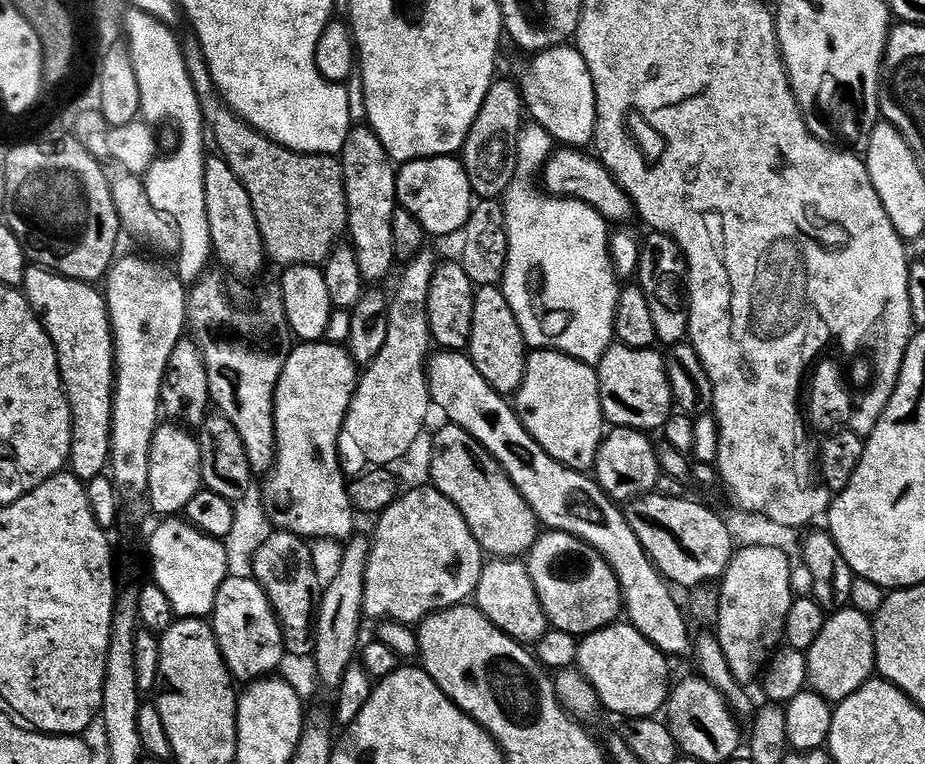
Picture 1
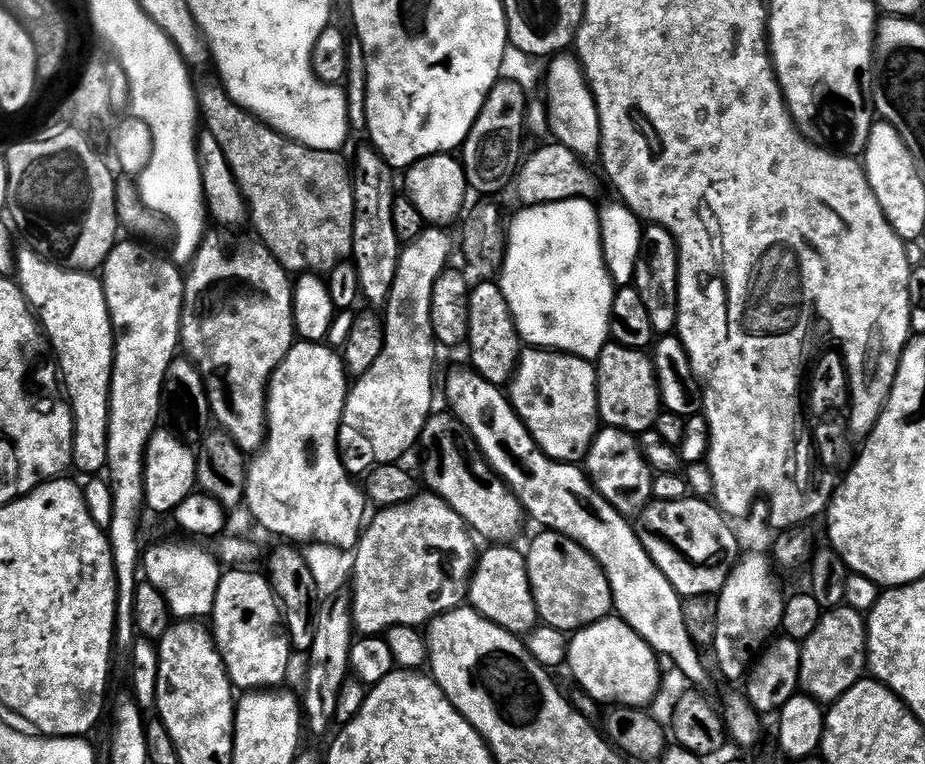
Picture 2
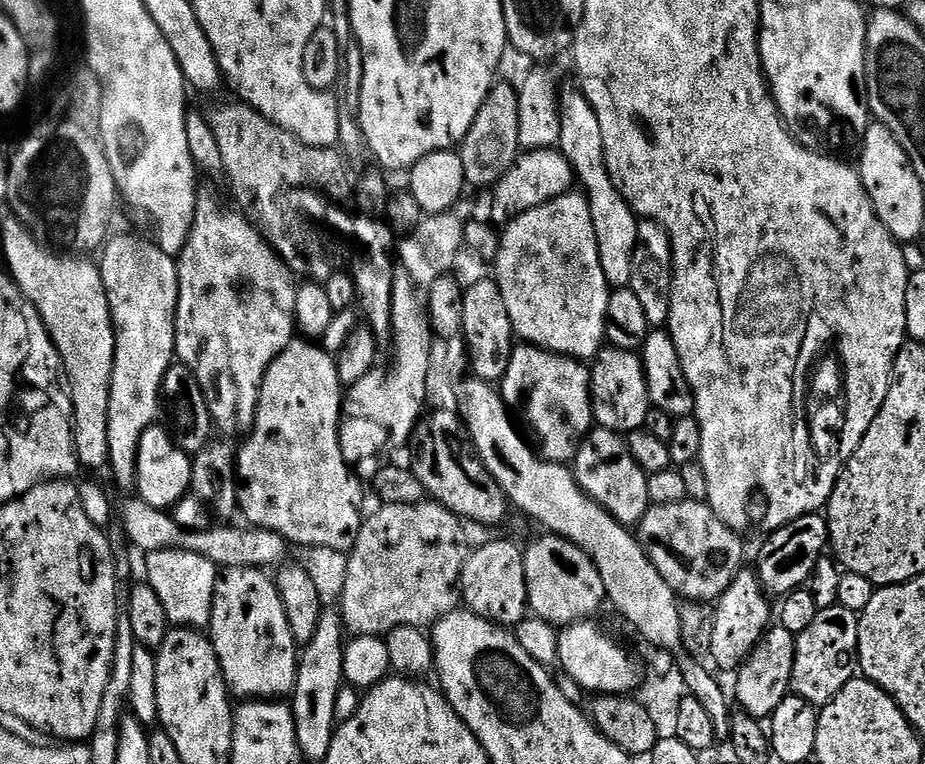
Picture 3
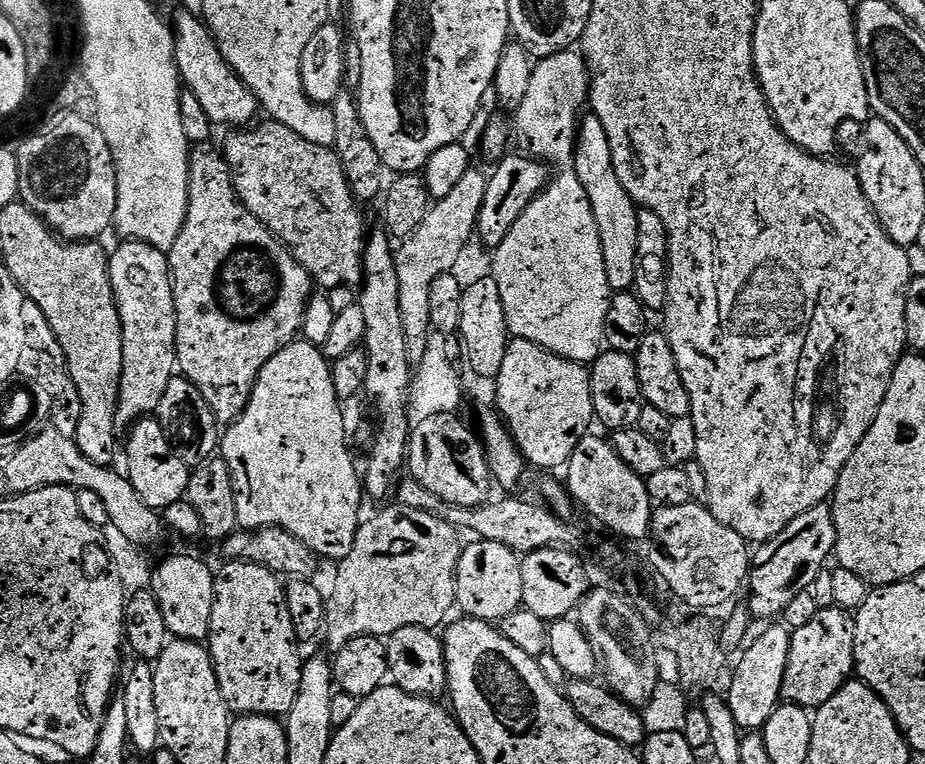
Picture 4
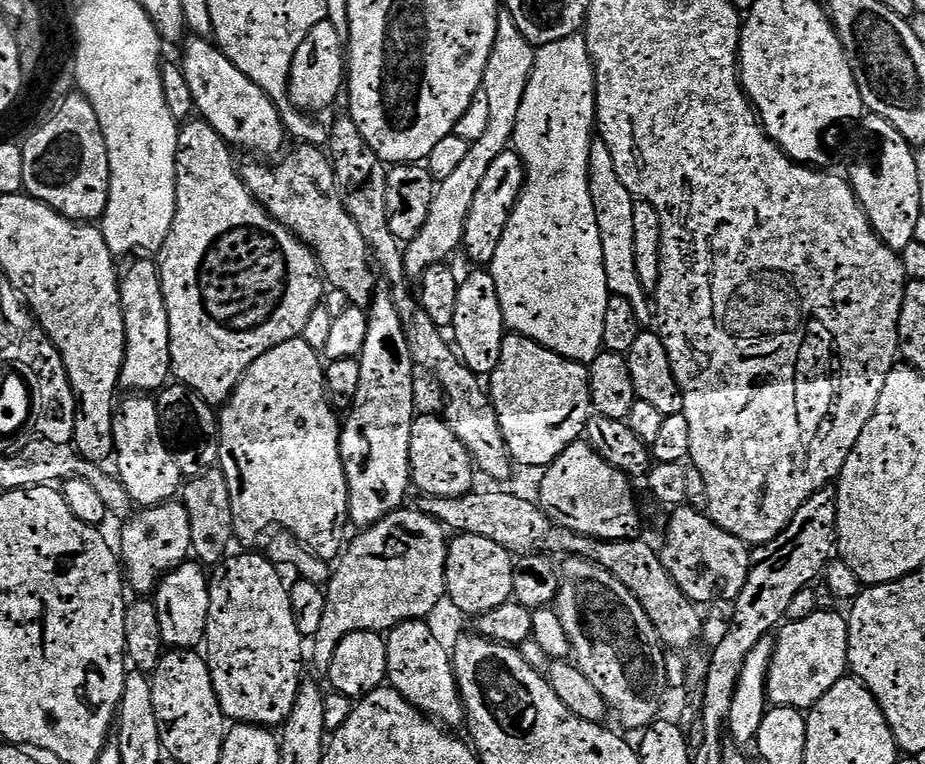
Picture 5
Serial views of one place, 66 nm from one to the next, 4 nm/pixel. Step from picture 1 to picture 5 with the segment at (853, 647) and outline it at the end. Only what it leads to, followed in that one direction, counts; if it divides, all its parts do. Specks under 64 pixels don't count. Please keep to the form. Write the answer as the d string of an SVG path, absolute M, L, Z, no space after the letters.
M817 610L805 620L785 623L783 628L784 633L775 641L775 652L768 670L767 699L782 708L808 710L838 681L845 679L849 671L848 622L836 612Z

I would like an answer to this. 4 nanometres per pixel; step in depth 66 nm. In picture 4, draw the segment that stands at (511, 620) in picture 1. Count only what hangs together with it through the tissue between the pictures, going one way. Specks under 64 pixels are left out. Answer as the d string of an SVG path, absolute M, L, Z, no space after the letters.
M479 538L463 549L456 572L456 604L465 617L474 620L499 622L510 614L521 611L523 584L521 553L502 546L502 542L490 542Z

